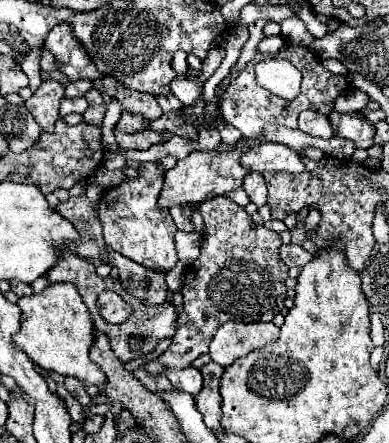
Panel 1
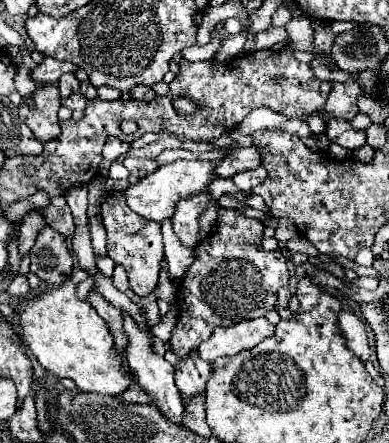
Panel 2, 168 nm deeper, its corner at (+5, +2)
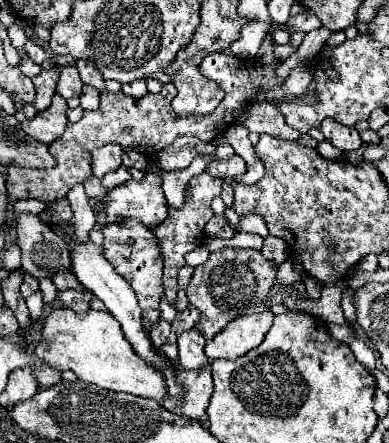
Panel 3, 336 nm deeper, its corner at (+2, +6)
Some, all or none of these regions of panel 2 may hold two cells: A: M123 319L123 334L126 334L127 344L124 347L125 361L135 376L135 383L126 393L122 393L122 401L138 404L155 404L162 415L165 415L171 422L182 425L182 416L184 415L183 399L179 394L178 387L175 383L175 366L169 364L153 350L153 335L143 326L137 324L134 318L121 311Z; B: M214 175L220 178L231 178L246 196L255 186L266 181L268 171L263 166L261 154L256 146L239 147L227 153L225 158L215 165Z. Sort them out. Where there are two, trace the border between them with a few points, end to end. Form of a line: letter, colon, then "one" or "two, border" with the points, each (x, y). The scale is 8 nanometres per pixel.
A: two, border (135, 383), (149, 395), (153, 403)
B: two, border (261, 162), (257, 167), (239, 171), (231, 178)

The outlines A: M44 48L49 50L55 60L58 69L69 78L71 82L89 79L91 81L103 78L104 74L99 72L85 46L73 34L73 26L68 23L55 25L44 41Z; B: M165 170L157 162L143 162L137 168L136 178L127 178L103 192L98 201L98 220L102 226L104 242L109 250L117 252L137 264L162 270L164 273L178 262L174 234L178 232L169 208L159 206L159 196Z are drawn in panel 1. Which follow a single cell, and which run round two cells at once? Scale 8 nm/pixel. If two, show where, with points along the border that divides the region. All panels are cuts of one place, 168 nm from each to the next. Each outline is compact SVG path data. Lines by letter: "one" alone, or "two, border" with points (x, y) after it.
A: one
B: one

